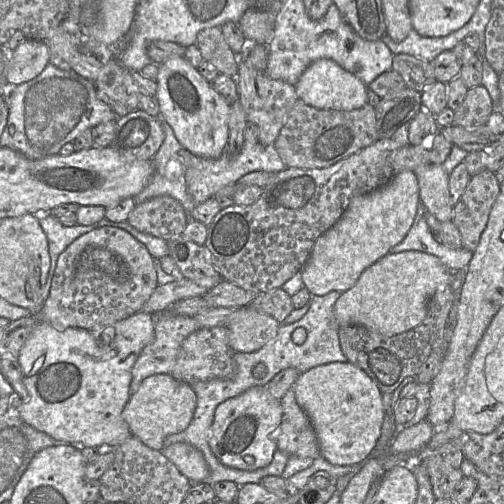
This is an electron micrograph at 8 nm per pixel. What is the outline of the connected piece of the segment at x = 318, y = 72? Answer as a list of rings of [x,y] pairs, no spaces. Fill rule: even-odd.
[[[319,59],[310,64],[294,86],[298,98],[317,109],[350,111],[368,103],[368,86],[330,59]]]

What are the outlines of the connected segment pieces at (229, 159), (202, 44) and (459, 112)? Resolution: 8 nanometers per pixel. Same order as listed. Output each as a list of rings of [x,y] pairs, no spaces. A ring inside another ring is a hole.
[[[164,120],[162,125],[165,133],[164,141],[152,158],[154,173],[143,190],[135,197],[136,204],[157,196],[170,196],[179,201],[185,211],[192,210],[204,201],[217,197],[219,191],[227,185],[237,182],[240,178],[254,171],[278,173],[286,168],[274,144],[262,145],[244,142],[237,155],[223,154],[216,159],[203,158],[192,154],[177,140],[171,126]]]
[[[221,27],[200,31],[196,42],[205,61],[211,63],[221,74],[232,77],[238,72],[238,59],[226,42]]]
[[[476,86],[468,89],[462,105],[454,111],[453,125],[474,128],[486,125],[494,111],[494,104],[487,89]]]

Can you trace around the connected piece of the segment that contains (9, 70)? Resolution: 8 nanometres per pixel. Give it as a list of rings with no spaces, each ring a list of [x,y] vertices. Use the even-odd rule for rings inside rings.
[[[26,38],[10,51],[5,67],[5,81],[10,86],[25,83],[40,74],[49,59],[50,51],[45,41]]]

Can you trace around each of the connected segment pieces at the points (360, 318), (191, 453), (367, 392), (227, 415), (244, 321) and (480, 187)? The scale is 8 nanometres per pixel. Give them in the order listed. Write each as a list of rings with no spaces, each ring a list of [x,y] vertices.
[[[388,253],[366,268],[357,282],[341,293],[334,305],[336,321],[339,326],[365,326],[387,337],[406,332],[423,322],[428,301],[438,289],[451,285],[453,273],[431,254]]]
[[[176,442],[161,452],[191,483],[203,482],[210,473],[203,453],[189,443]]]
[[[350,362],[323,364],[300,374],[293,389],[298,405],[308,416],[316,433],[321,457],[332,465],[349,466],[369,456],[381,435],[384,408],[381,391],[365,371]]]
[[[253,386],[238,396],[220,403],[215,410],[208,443],[225,466],[254,471],[271,463],[277,450],[278,430],[283,409],[281,400],[271,396],[266,386]]]
[[[247,305],[234,310],[227,328],[229,345],[234,352],[254,352],[269,343],[276,335],[280,323],[272,316]]]
[[[482,171],[471,177],[453,209],[452,222],[460,232],[462,248],[472,253],[475,251],[500,187],[495,173],[491,171]]]

